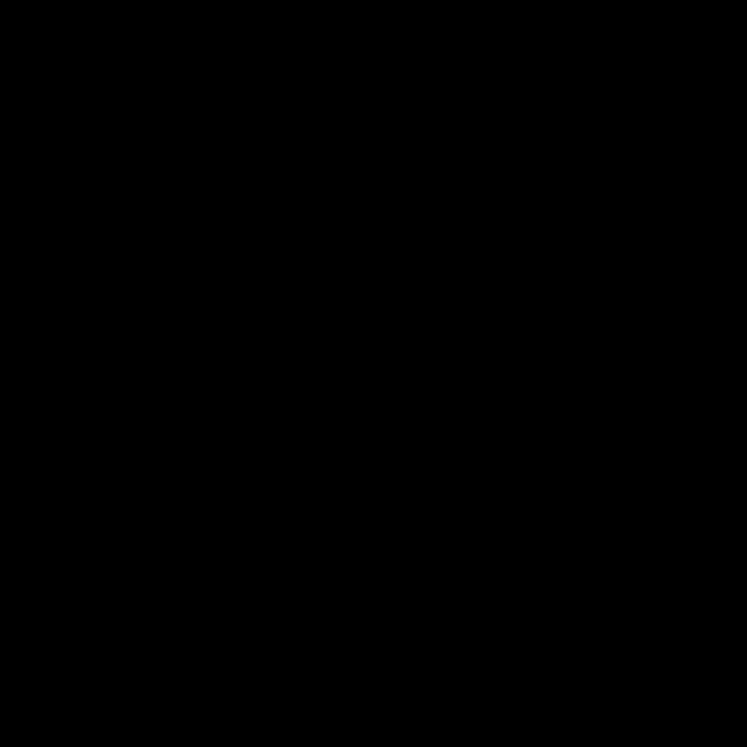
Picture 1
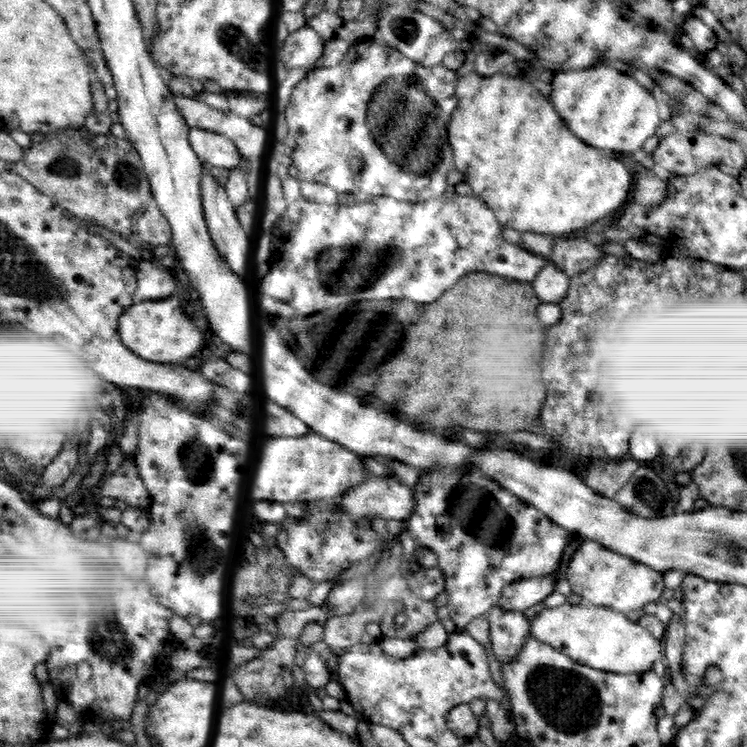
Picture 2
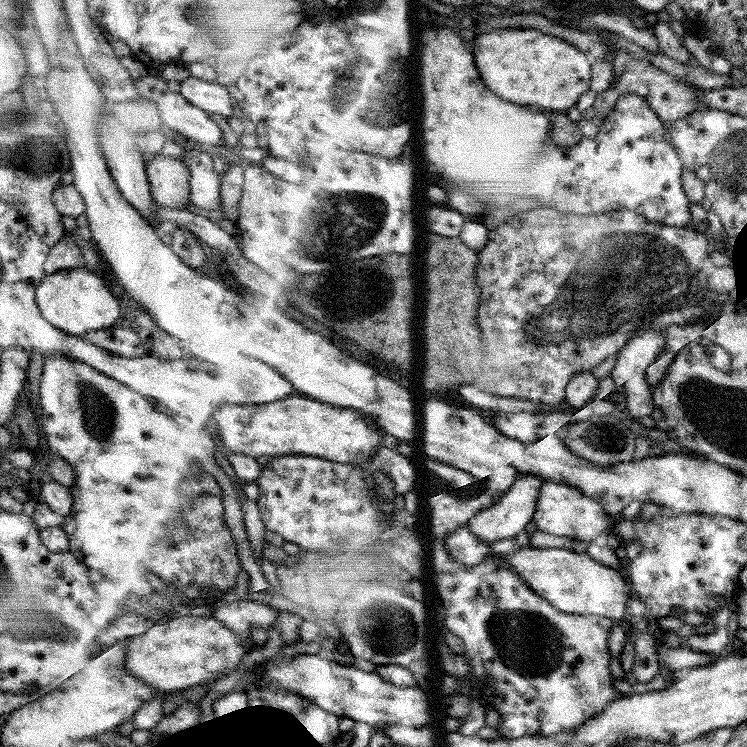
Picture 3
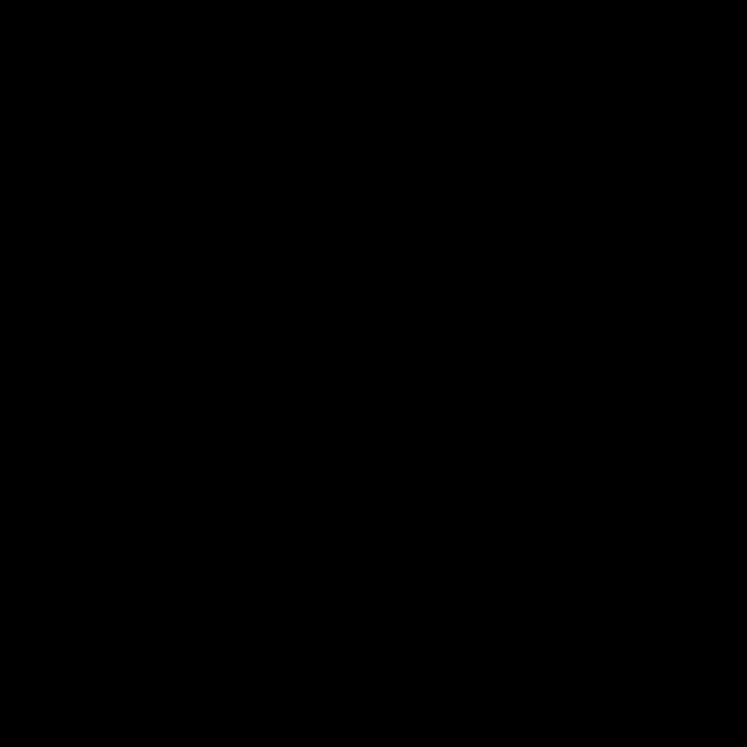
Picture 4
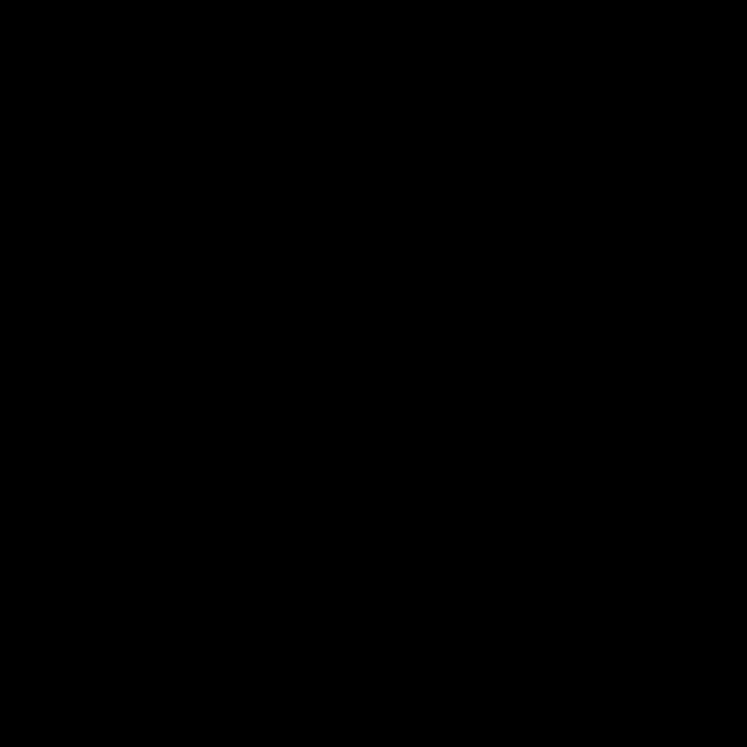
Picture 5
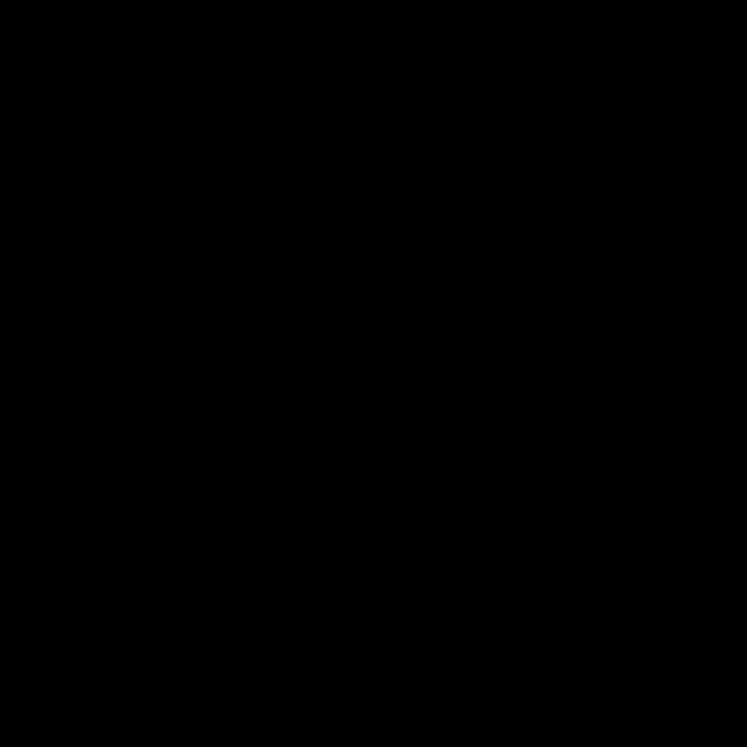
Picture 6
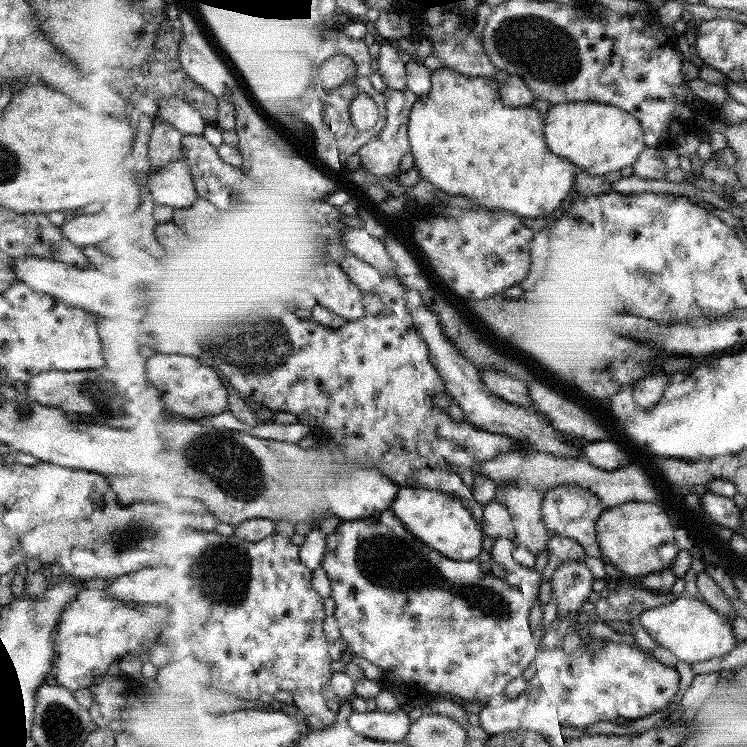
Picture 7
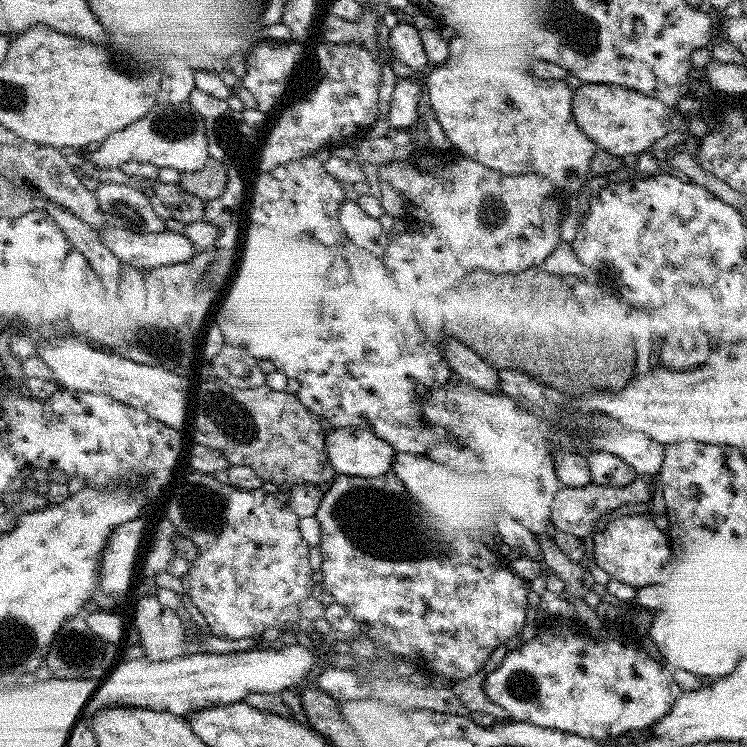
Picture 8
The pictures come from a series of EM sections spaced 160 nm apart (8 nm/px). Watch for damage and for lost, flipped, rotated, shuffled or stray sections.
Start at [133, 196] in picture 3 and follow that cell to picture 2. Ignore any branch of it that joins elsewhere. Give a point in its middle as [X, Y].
[227, 235]

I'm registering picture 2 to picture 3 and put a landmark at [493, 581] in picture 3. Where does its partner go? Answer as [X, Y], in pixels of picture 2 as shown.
[538, 640]

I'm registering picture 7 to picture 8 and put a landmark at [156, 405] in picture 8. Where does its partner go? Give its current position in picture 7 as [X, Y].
[134, 469]

